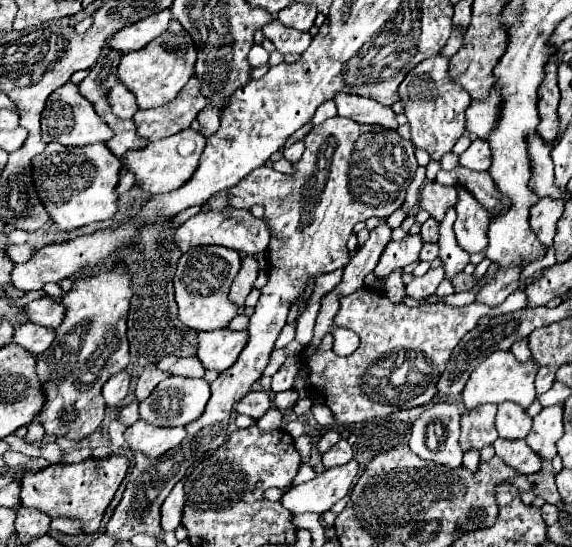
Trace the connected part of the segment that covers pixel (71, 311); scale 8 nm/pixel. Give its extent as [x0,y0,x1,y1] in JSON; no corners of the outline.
[37,259,131,439]

